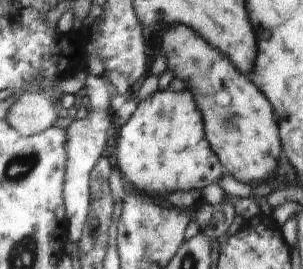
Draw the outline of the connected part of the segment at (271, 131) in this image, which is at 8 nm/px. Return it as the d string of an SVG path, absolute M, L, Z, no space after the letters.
M182 24L172 26L161 35L162 51L166 56L167 70L172 71L174 77L186 83L186 89L195 98L196 107L203 117L205 138L216 157L222 164L223 173L228 172L236 181L259 185L263 179L268 179L278 165L282 153L278 126L271 103L267 97L226 57L218 48L213 48L197 32Z

